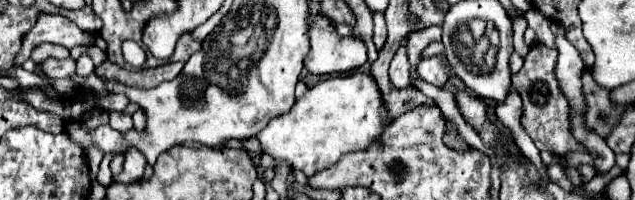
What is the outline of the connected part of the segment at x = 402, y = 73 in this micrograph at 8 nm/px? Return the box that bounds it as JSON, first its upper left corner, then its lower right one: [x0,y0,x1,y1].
[389,37,411,89]

